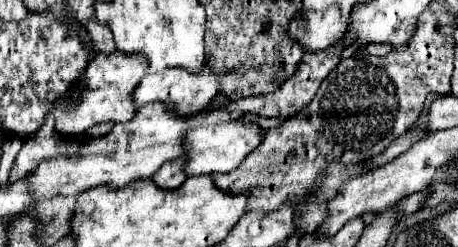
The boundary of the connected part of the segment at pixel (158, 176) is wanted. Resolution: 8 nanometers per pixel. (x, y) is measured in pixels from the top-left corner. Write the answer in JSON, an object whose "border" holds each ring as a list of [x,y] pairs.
{"border":[[[180,158],[178,162],[166,162],[152,178],[160,188],[176,188],[186,180],[184,174],[184,158]]]}

